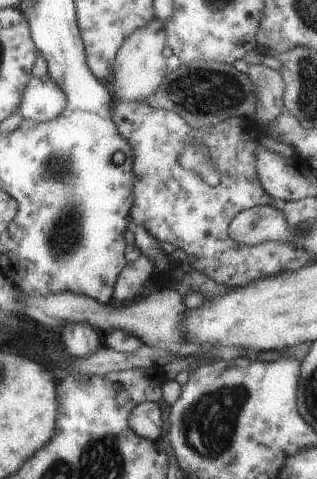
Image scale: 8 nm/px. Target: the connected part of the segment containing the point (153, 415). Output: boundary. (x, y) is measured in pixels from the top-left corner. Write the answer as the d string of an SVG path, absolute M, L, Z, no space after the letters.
M139 402L127 415L128 428L139 437L150 441L159 441L162 411L158 403Z

